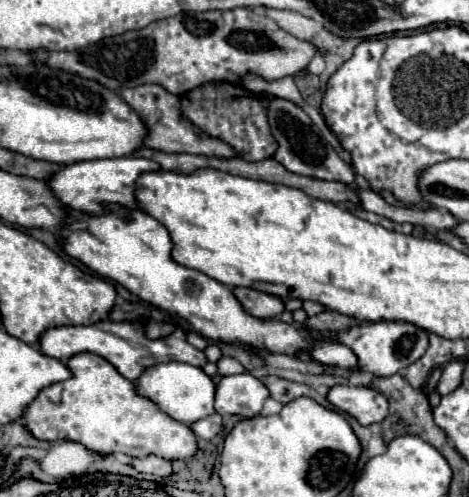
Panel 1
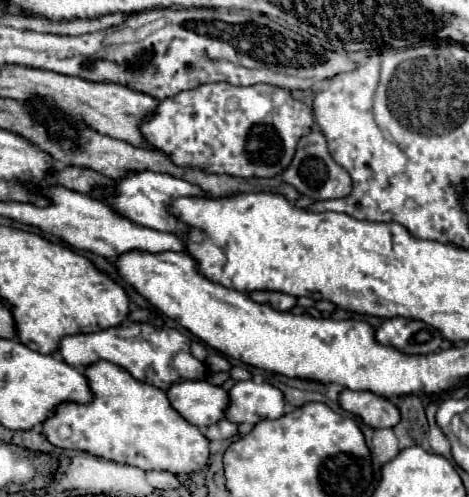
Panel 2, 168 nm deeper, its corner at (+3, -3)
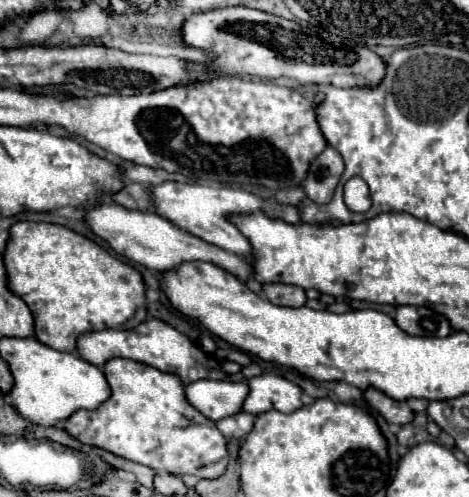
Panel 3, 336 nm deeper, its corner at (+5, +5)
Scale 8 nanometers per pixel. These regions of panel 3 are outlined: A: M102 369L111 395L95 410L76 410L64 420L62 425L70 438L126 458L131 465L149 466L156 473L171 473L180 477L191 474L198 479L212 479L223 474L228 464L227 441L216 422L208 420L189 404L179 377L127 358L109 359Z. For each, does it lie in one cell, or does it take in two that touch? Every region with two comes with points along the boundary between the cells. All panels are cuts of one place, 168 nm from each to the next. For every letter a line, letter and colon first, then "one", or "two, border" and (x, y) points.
A: one

